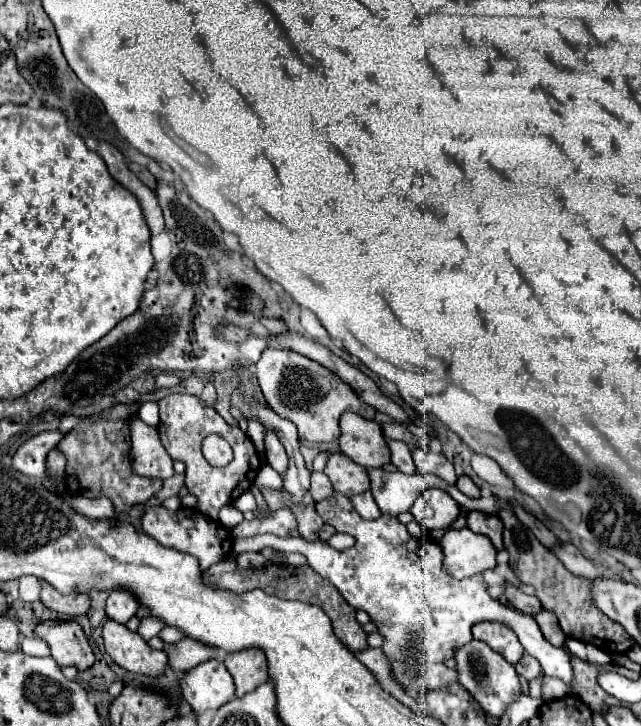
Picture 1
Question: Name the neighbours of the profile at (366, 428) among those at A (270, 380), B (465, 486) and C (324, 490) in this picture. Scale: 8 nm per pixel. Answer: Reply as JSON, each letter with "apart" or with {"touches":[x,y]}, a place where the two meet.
{"A":{"touches":[353,412]},"B":"apart","C":"apart"}

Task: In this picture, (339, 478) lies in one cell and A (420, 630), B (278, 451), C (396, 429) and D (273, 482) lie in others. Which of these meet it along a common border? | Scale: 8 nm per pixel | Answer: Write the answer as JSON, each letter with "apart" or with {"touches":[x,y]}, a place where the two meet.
{"A":{"touches":[342,494]},"B":"apart","C":"apart","D":"apart"}

